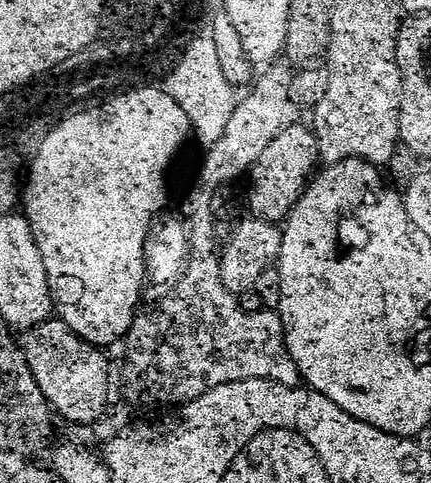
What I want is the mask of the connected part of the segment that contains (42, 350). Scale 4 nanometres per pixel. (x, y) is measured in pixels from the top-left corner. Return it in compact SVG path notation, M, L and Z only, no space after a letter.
M50 318L20 333L27 366L54 413L75 424L93 424L109 404L109 364L100 347L88 344L60 318Z

